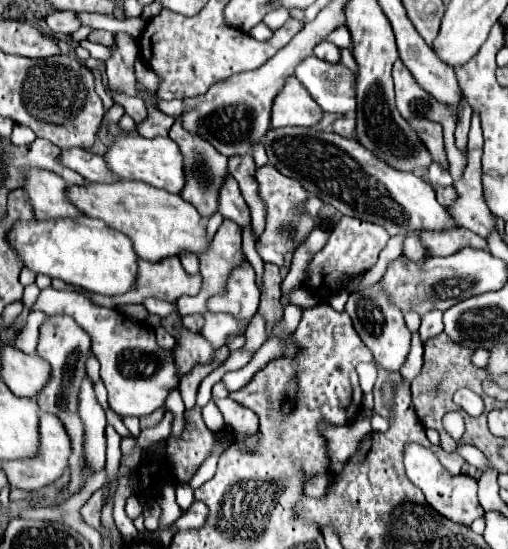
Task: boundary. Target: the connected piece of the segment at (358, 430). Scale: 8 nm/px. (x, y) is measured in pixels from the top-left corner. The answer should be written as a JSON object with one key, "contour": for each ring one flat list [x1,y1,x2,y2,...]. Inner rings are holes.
{"contour":[[369,419,360,420,352,426,334,426,322,422,320,428,322,428,322,436,326,438,326,450,328,450,332,474,342,470,342,464,350,458,350,454,354,454,358,440,364,434,372,432]]}

